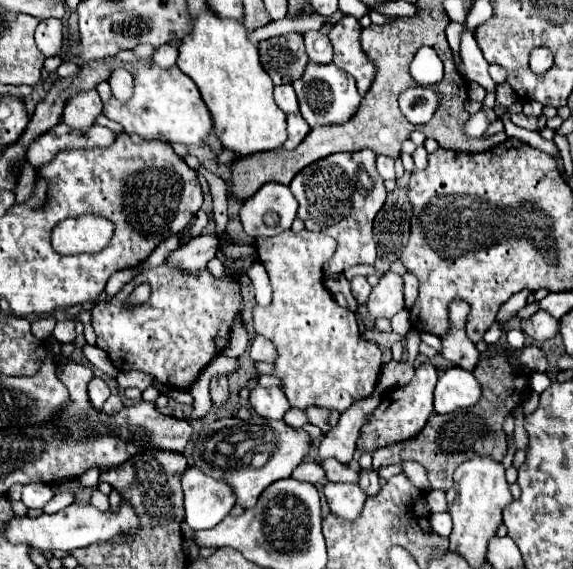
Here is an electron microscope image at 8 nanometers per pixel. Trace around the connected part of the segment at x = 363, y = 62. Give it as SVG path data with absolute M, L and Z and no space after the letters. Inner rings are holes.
M343 17L333 29L331 29L331 45L333 45L333 63L349 73L355 83L359 95L365 95L375 79L375 63L365 55L359 43L361 25L353 25L353 17Z

